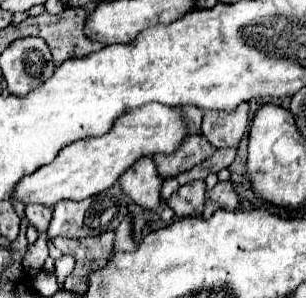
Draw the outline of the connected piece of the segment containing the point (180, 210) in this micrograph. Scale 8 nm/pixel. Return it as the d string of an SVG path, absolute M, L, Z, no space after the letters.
M191 181L183 185L179 191L175 191L167 205L175 211L177 217L195 217L203 213L203 203L205 203L205 183L203 181Z

